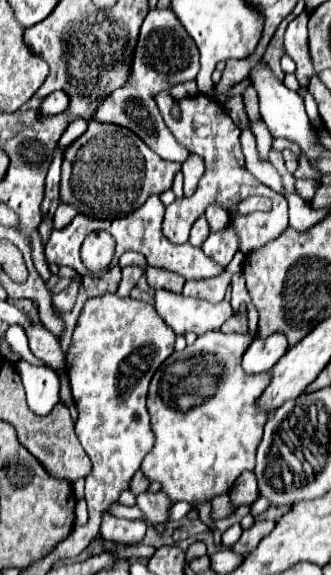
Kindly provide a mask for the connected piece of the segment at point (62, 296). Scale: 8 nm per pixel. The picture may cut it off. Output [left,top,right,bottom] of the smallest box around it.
[52,277,80,313]

